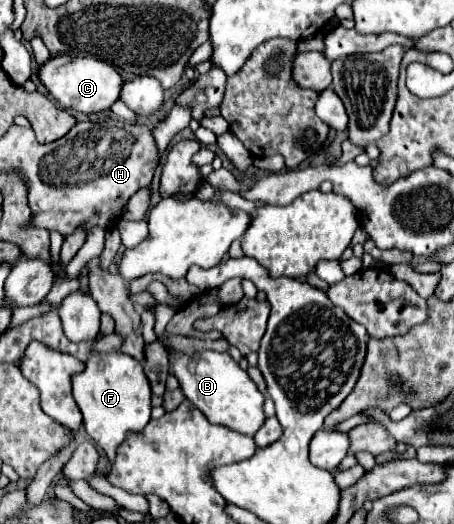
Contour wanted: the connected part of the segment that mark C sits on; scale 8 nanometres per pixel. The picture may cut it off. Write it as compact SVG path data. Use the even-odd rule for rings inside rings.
M54 55L46 63L38 67L38 79L48 89L48 93L64 107L82 113L98 113L108 109L120 95L122 77L118 71L94 57L78 57L78 55Z

